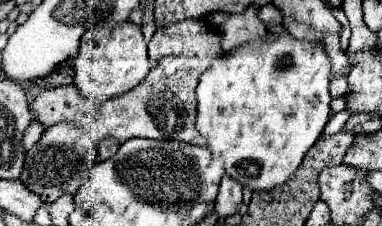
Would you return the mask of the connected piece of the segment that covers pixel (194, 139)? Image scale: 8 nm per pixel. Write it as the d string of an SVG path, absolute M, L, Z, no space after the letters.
M187 19L181 23L157 29L149 41L149 75L131 91L111 97L107 101L87 99L75 85L59 85L53 89L43 89L31 103L33 119L45 129L69 121L83 131L87 131L91 143L99 145L103 139L111 137L123 143L133 137L151 139L179 139L193 145L207 145L207 139L199 135L195 127L195 87L201 77L211 67L211 61L223 55L219 47L219 35L205 23L197 19Z

